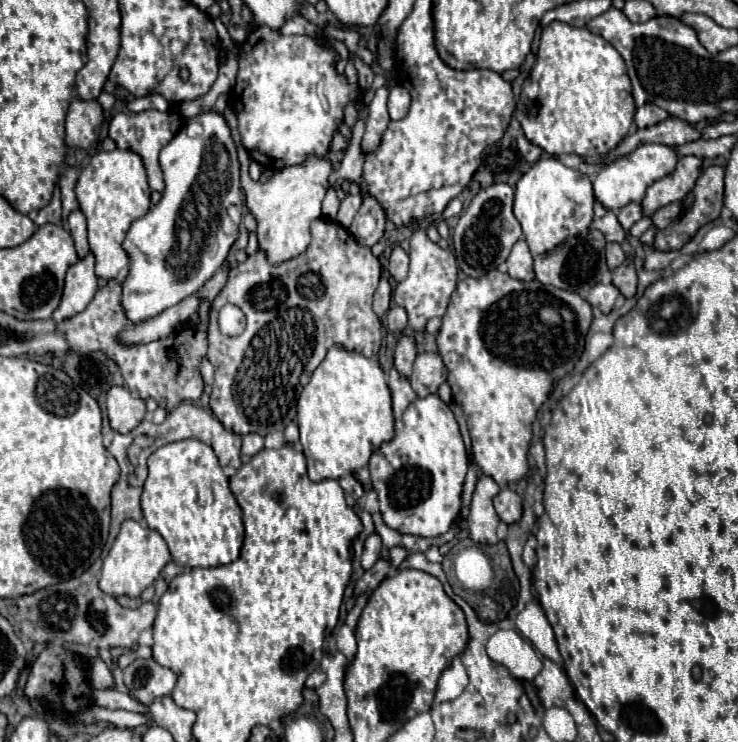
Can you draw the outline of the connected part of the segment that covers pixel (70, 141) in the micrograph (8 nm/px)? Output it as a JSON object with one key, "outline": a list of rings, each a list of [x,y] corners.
{"outline":[[[72,100],[66,114],[66,144],[72,148],[88,148],[100,132],[102,108],[96,100]]]}

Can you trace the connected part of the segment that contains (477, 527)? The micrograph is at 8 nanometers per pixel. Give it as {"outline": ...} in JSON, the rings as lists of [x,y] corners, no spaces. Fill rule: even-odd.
{"outline":[[[480,476],[476,490],[474,490],[470,516],[466,518],[470,538],[478,544],[496,544],[498,542],[496,526],[498,526],[500,518],[492,506],[492,498],[498,492],[500,492],[500,486],[490,476]]]}

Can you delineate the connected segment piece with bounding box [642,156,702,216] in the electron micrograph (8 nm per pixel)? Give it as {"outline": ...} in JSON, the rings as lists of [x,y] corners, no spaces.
{"outline":[[[682,156],[678,158],[676,170],[660,180],[656,180],[642,200],[644,214],[650,216],[654,210],[682,200],[696,184],[702,168],[702,158],[698,156]]]}

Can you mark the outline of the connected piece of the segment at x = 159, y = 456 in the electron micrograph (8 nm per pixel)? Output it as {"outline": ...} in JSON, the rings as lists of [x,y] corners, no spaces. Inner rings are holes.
{"outline":[[[200,440],[170,442],[148,458],[142,512],[146,524],[166,540],[172,560],[182,566],[208,568],[230,564],[240,554],[244,540],[242,510],[228,488],[218,456]]]}

